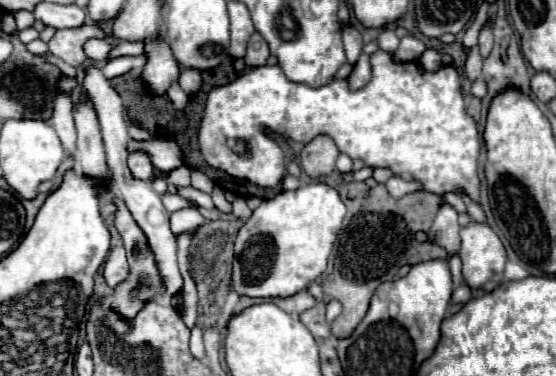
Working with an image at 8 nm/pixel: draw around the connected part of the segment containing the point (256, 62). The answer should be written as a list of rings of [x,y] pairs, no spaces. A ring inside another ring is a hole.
[[[254,32],[252,38],[250,38],[250,42],[248,42],[248,52],[246,52],[246,56],[244,56],[246,66],[248,66],[248,68],[264,66],[266,60],[268,60],[268,56],[270,56],[270,52],[268,52],[266,40],[264,40],[258,32]]]

